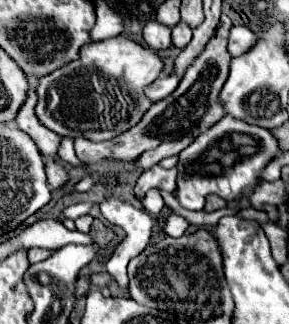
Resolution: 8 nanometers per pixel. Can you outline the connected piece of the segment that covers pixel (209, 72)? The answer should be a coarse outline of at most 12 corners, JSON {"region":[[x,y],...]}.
{"region":[[221,17],[179,87],[109,141],[75,139],[85,165],[133,161],[223,117],[231,25]]}

